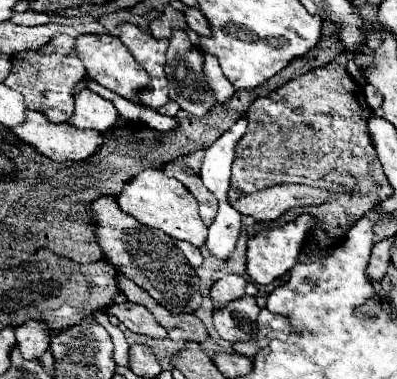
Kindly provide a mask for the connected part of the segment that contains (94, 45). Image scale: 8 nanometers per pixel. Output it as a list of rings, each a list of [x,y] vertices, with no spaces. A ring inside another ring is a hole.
[[[85,33],[75,37],[75,49],[79,53],[81,63],[87,69],[87,75],[95,79],[99,85],[115,91],[117,95],[135,101],[135,93],[147,85],[147,73],[145,69],[131,57],[127,47],[113,35],[95,35],[95,33]]]

